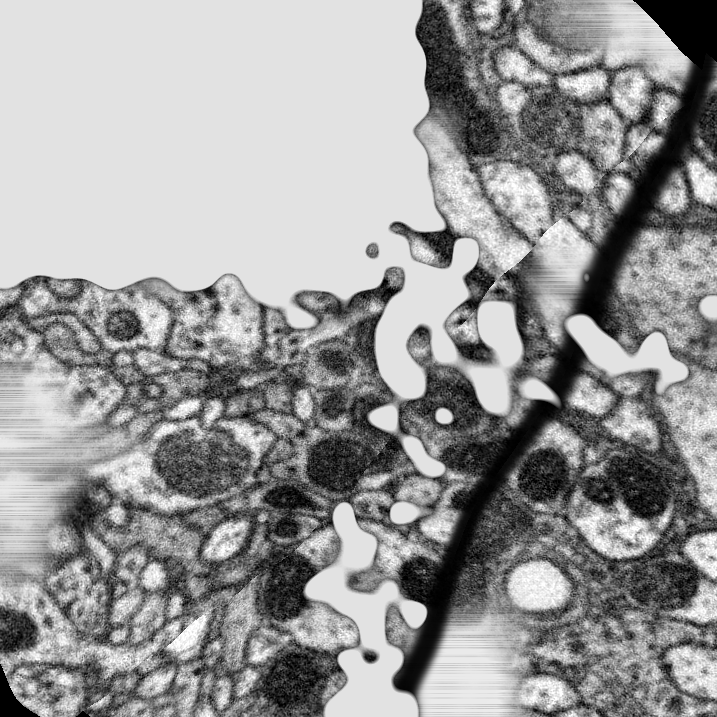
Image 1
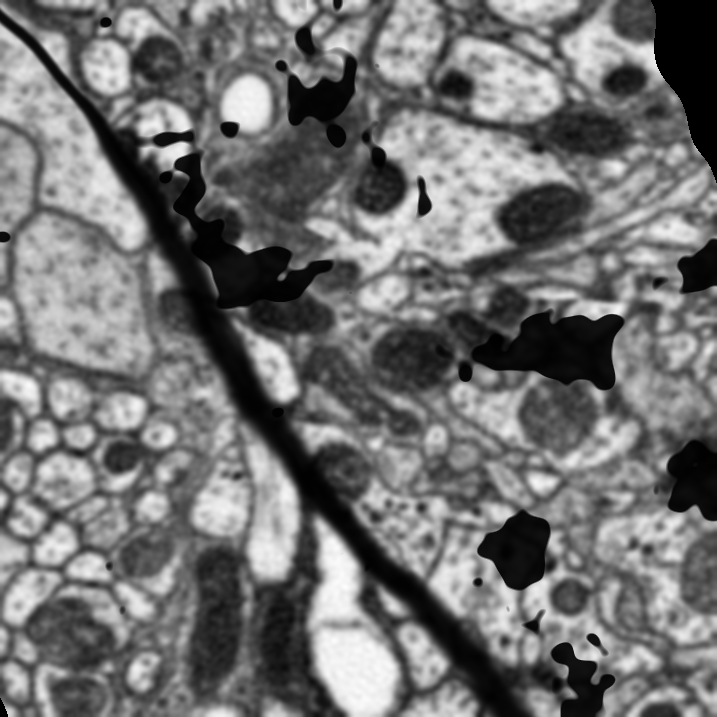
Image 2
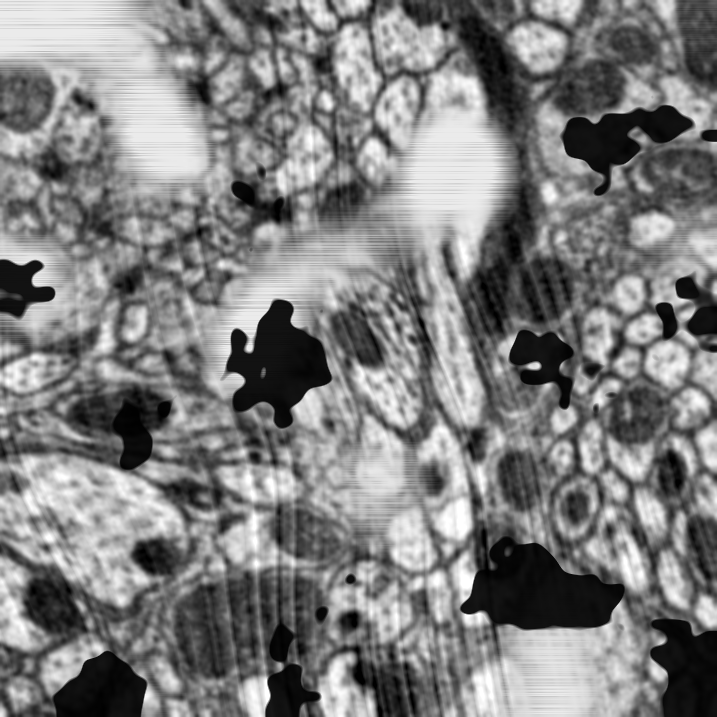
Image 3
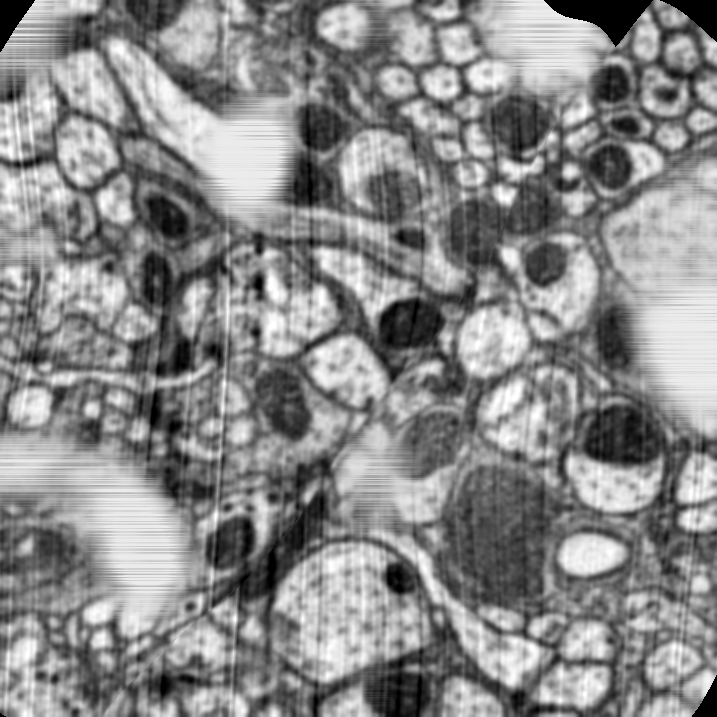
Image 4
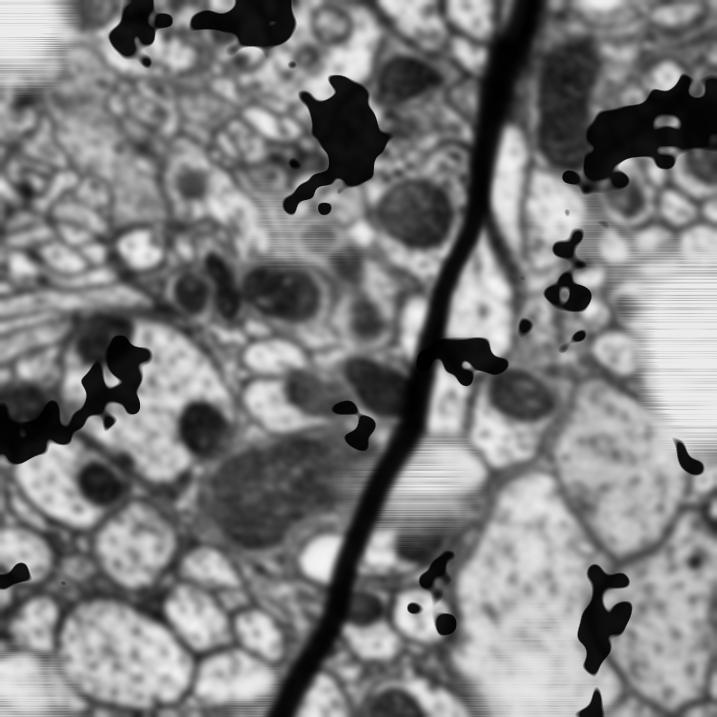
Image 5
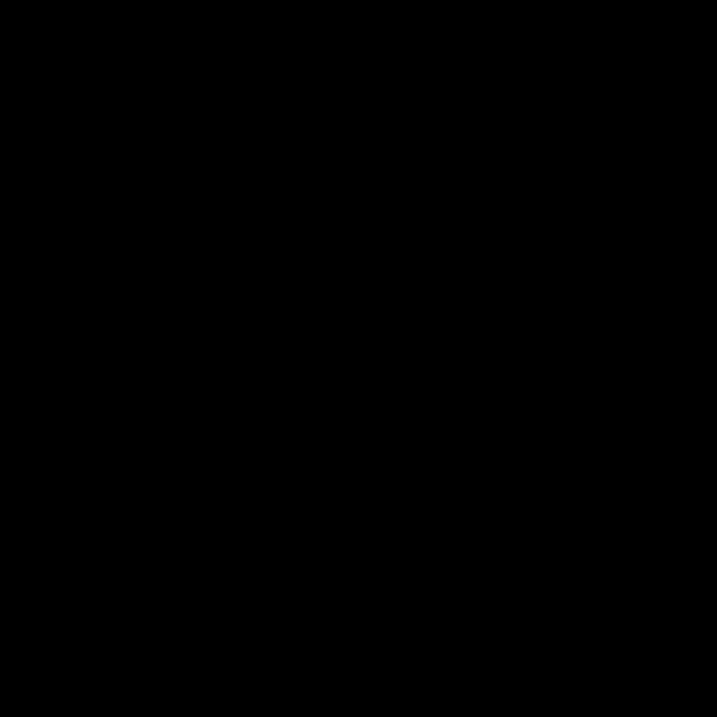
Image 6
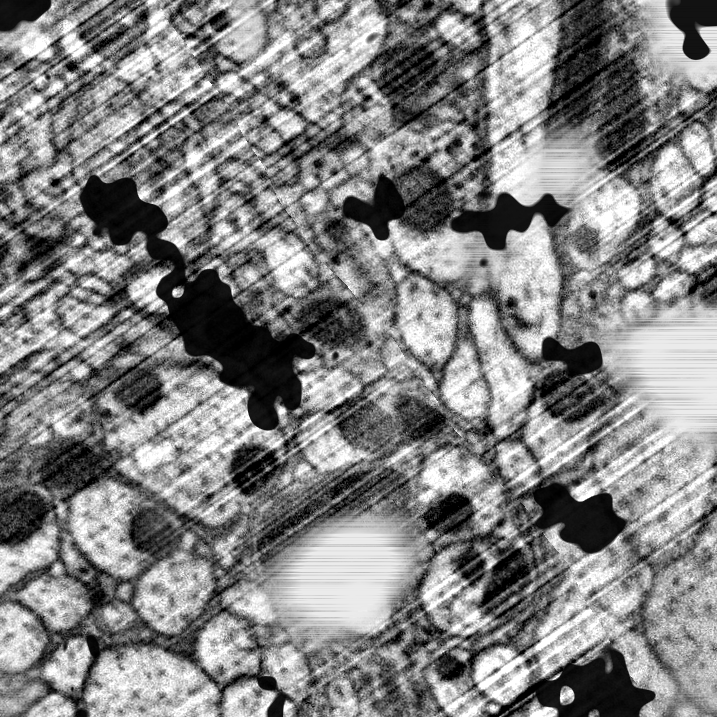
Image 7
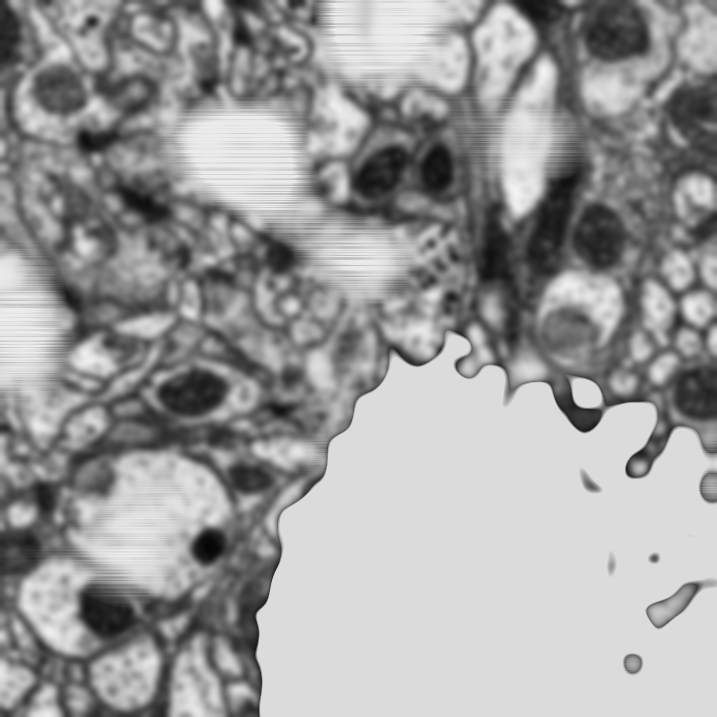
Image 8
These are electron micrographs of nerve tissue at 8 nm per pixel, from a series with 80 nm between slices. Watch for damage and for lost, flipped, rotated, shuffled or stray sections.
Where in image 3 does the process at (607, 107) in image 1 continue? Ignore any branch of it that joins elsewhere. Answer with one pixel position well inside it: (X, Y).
(628, 361)

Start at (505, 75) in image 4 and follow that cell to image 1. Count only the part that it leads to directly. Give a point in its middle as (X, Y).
(630, 88)

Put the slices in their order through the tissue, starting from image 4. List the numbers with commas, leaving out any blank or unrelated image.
4, 8, 3, 7, 5, 2, 1

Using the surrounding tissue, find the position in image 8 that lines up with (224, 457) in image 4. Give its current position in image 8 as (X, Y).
(270, 331)

